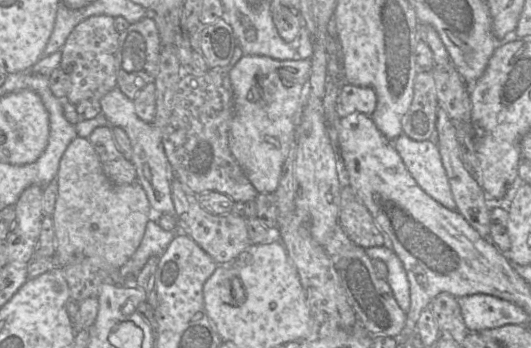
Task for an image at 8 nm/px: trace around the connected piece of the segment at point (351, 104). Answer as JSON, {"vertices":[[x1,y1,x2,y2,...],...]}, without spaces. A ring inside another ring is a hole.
{"vertices":[[347,84,340,89,336,109,341,118,351,113,361,113,371,117,376,105,377,97,372,88]]}

